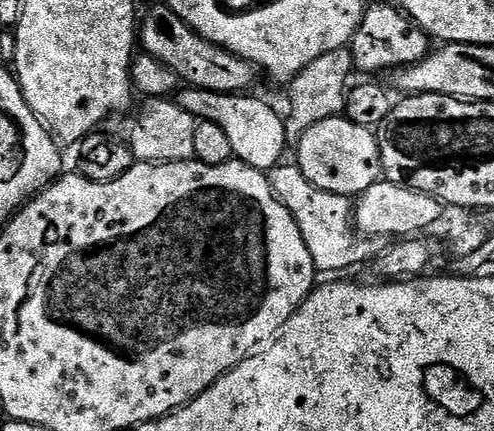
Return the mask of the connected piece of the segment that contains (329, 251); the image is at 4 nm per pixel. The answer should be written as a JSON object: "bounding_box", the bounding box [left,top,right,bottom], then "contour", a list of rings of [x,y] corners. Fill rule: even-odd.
{"bounding_box":[280,188,385,276],"contour":[[[303,188],[304,190],[280,190],[280,203],[294,216],[298,228],[302,232],[302,240],[306,240],[306,248],[310,248],[310,256],[314,260],[317,271],[328,276],[336,276],[339,270],[348,270],[351,266],[371,263],[380,257],[385,249],[383,238],[361,236],[354,225],[354,202],[346,196],[338,196],[334,192]]]}

